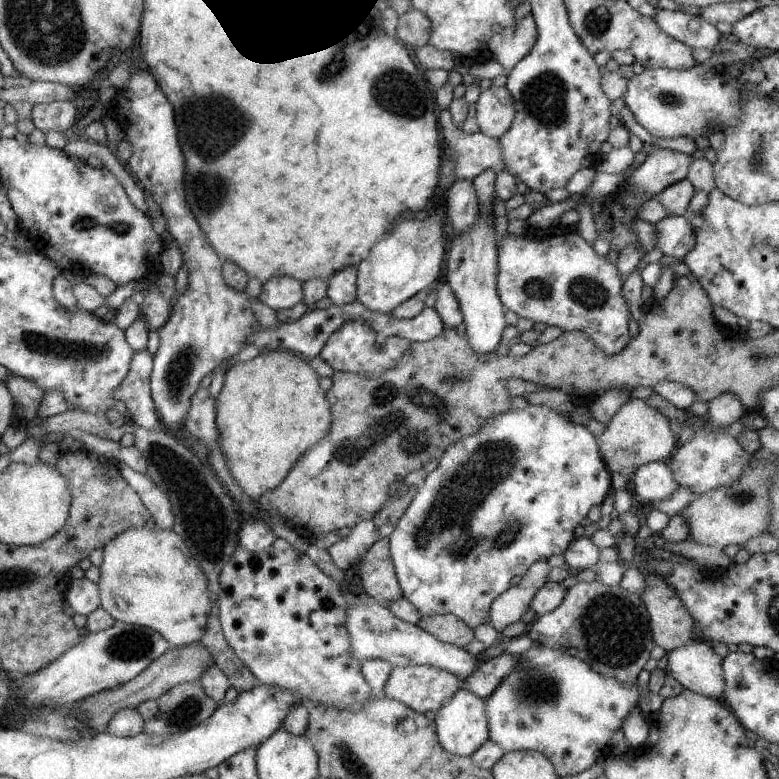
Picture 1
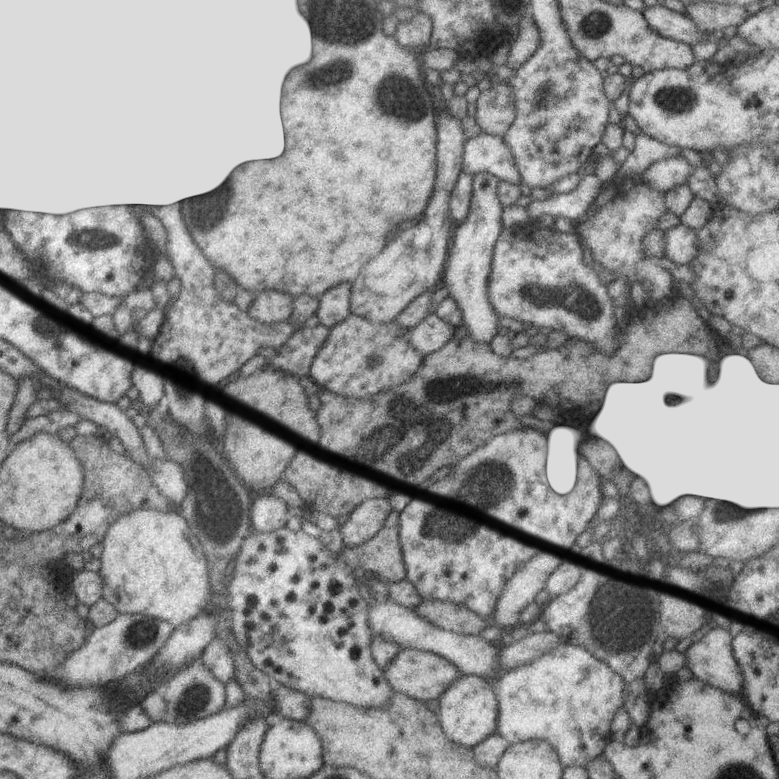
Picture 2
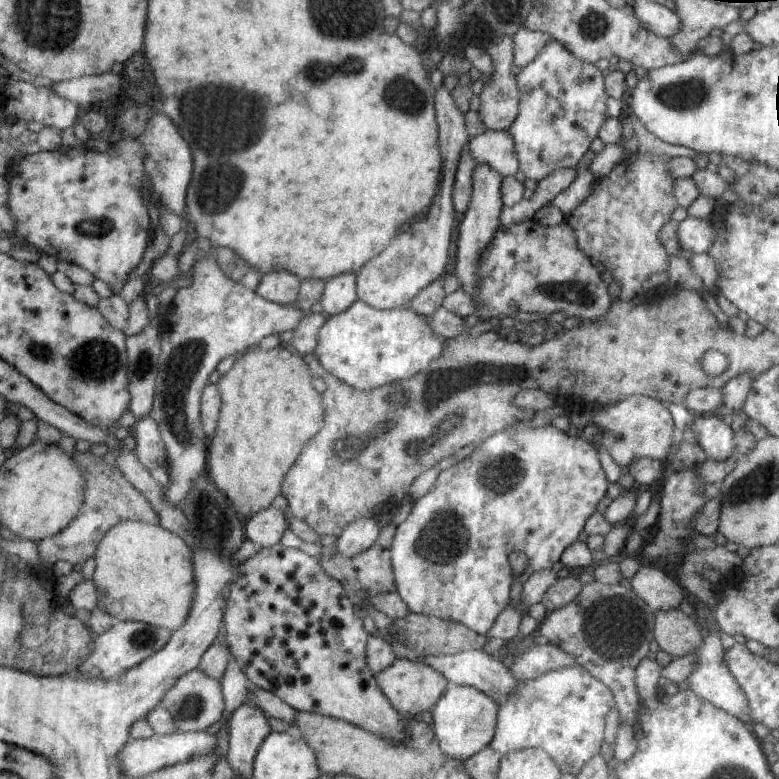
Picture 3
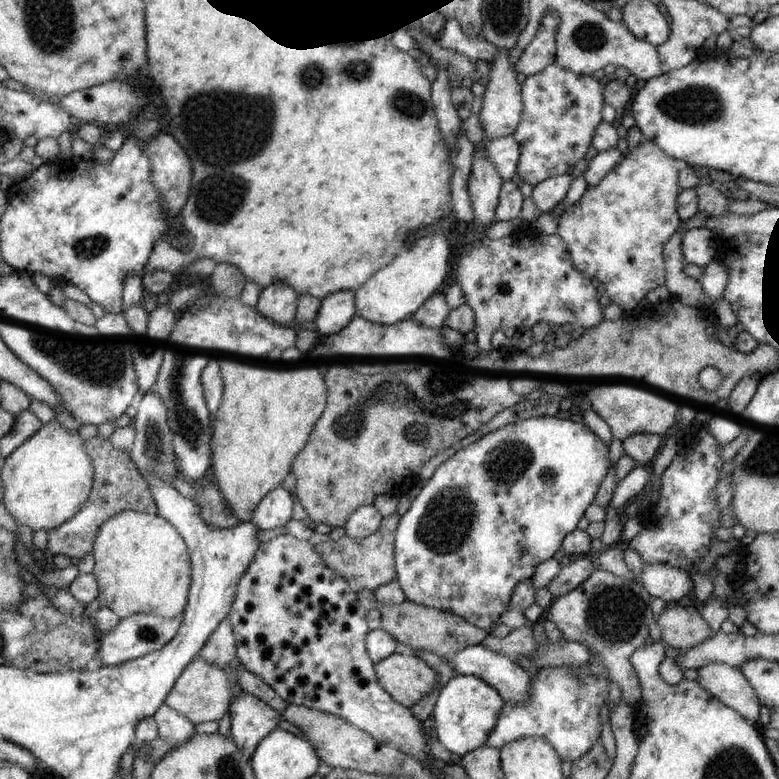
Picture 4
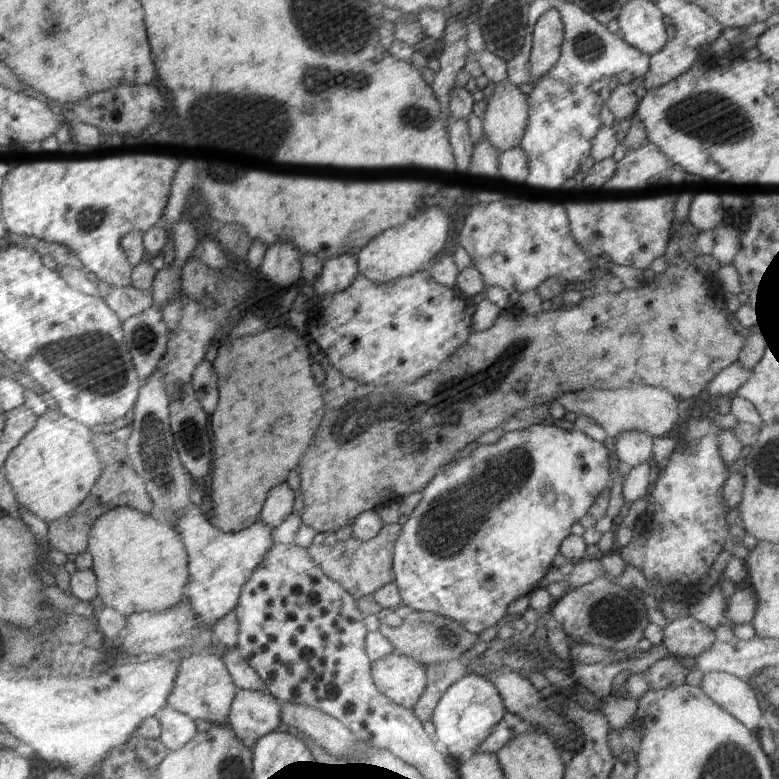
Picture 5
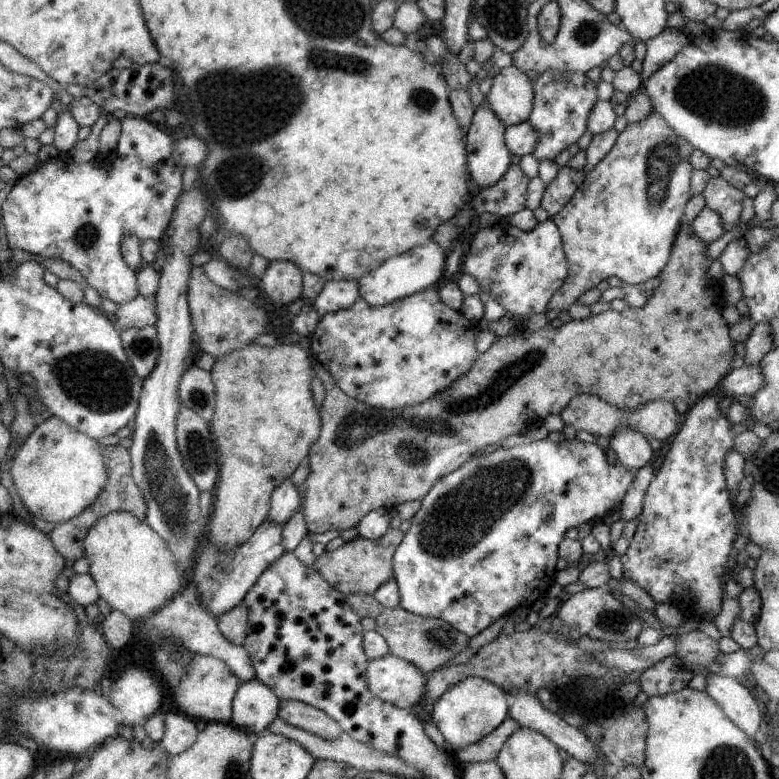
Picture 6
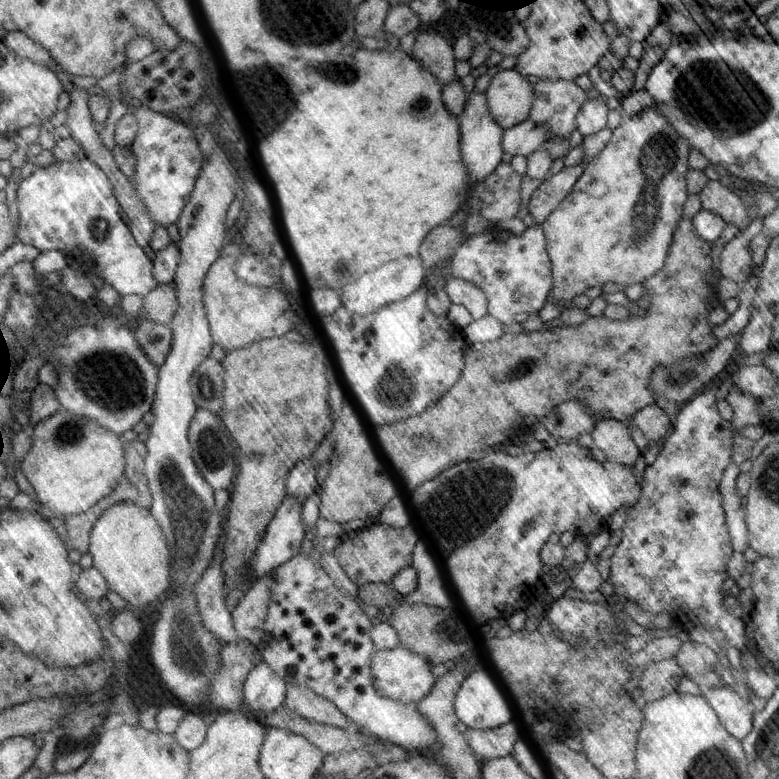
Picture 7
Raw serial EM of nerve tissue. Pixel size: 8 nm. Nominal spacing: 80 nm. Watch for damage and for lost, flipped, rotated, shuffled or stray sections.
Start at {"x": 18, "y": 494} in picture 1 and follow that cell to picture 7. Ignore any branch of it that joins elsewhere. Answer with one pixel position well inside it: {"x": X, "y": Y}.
{"x": 74, "y": 464}

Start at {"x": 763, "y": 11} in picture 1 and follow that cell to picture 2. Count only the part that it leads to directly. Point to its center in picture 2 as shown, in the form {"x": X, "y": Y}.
{"x": 775, "y": 26}

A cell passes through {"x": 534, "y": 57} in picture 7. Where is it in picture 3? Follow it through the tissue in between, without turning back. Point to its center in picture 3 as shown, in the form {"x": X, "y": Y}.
{"x": 587, "y": 26}

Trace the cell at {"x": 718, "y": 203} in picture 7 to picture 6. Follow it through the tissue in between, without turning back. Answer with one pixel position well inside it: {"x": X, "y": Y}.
{"x": 718, "y": 196}

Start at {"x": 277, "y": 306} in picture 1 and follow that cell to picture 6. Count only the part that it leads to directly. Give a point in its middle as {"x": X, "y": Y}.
{"x": 283, "y": 282}

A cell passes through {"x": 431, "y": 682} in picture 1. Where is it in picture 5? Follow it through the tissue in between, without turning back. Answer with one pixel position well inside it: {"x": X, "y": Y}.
{"x": 401, "y": 680}

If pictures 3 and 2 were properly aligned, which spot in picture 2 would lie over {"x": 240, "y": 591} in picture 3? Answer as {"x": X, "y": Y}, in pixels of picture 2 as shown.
{"x": 246, "y": 577}

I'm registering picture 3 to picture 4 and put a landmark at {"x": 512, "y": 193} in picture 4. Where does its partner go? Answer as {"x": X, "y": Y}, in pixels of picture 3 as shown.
{"x": 514, "y": 184}

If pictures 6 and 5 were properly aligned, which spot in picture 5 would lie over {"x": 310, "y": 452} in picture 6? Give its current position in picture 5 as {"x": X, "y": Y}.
{"x": 310, "y": 442}

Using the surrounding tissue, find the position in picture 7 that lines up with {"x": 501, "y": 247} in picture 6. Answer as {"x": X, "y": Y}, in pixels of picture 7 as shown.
{"x": 487, "y": 253}

